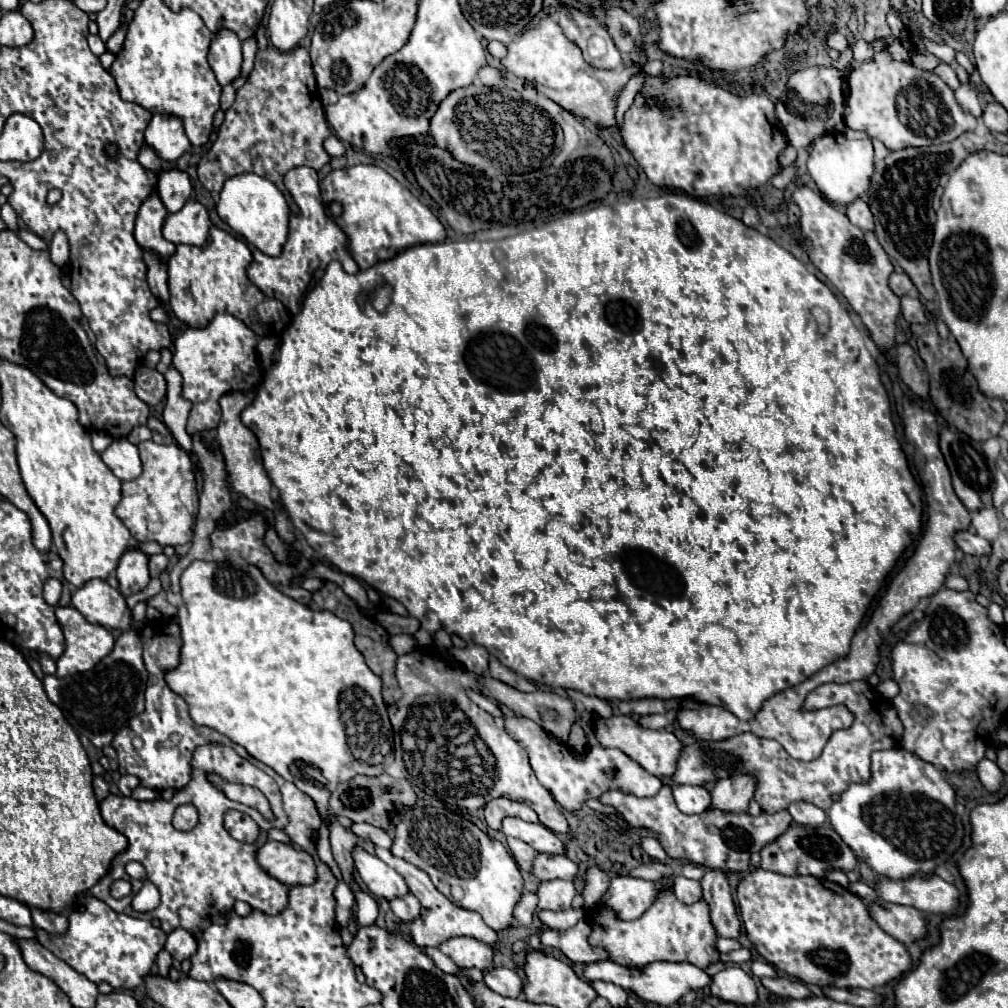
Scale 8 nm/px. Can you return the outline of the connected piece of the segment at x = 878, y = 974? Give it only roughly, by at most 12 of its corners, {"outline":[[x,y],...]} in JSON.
{"outline":[[757,868],[747,938],[805,984],[875,988],[911,968],[859,896]]}

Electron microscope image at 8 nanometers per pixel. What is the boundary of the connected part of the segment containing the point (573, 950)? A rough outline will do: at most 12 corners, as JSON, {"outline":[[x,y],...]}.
{"outline":[[589,922],[567,930],[541,930],[541,942],[573,962],[607,960],[589,944]]}

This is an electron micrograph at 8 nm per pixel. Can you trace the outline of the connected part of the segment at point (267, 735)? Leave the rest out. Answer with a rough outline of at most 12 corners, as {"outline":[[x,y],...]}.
{"outline":[[259,568],[181,574],[197,724],[313,798],[393,762],[381,680],[347,620]]}

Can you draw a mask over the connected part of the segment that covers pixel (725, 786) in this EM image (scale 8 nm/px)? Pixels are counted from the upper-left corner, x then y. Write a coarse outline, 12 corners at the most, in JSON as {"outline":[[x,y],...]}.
{"outline":[[751,774],[715,782],[711,808],[745,812],[757,788]]}

